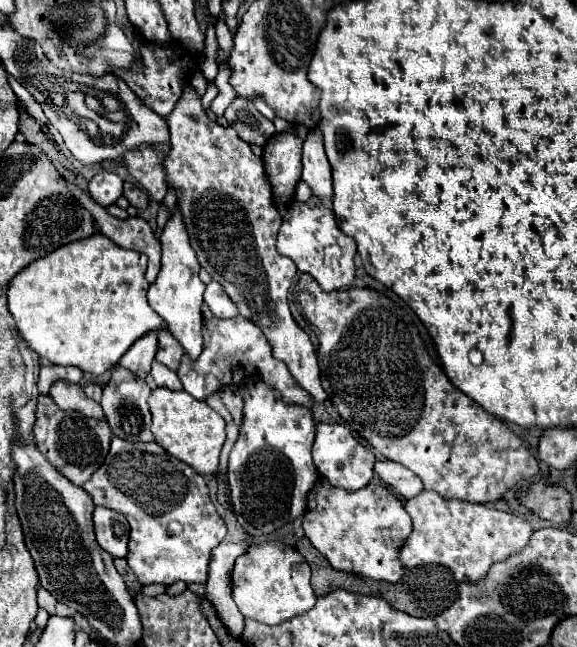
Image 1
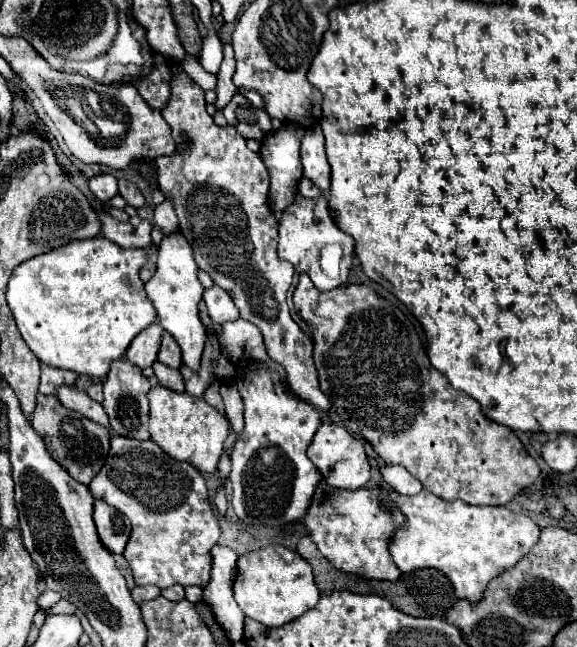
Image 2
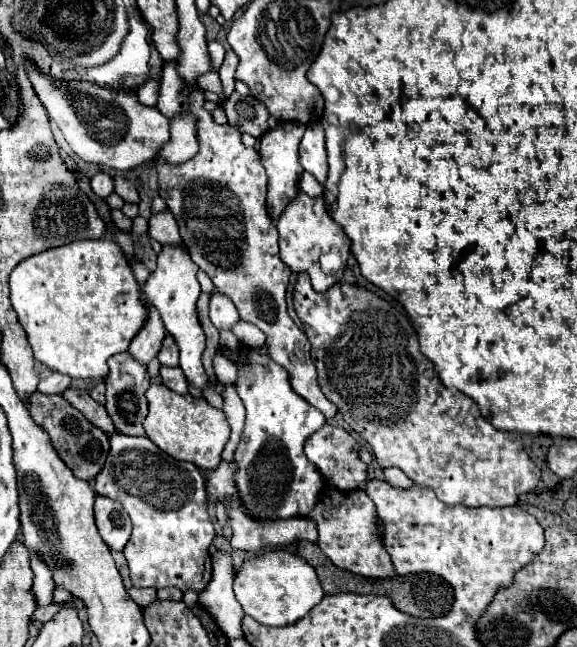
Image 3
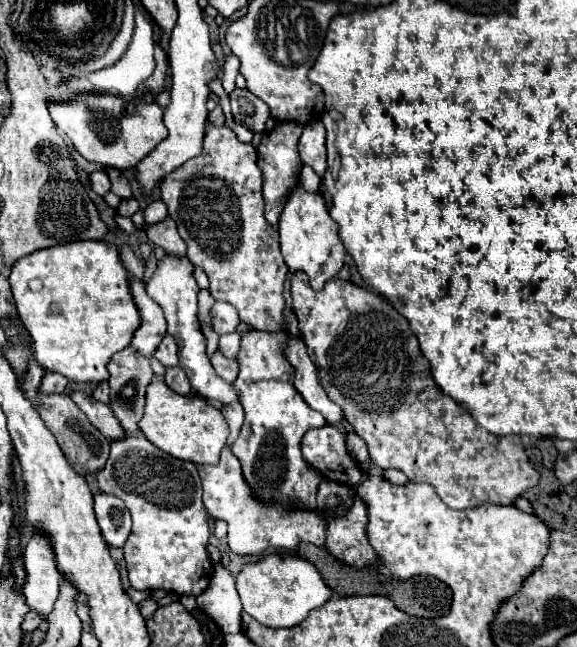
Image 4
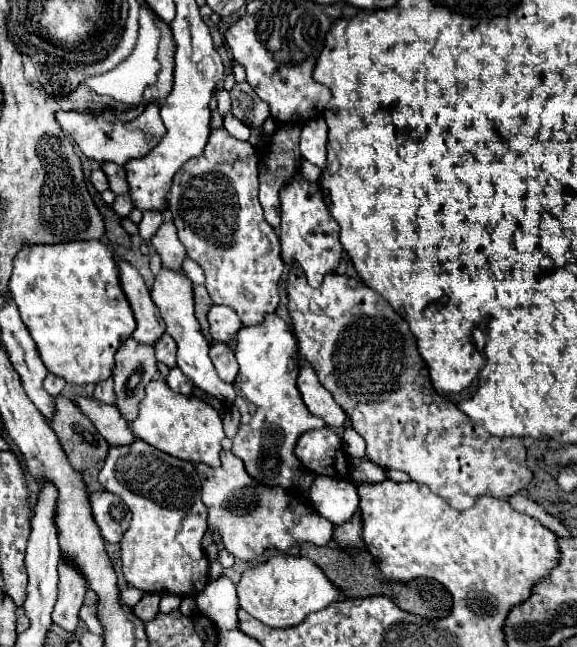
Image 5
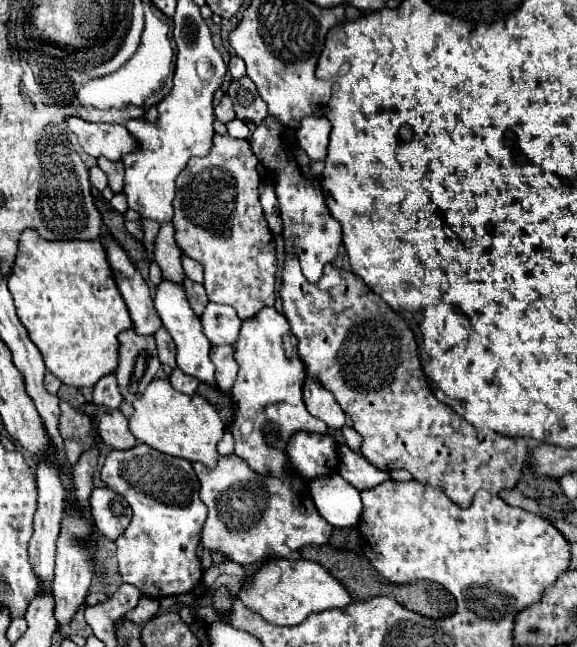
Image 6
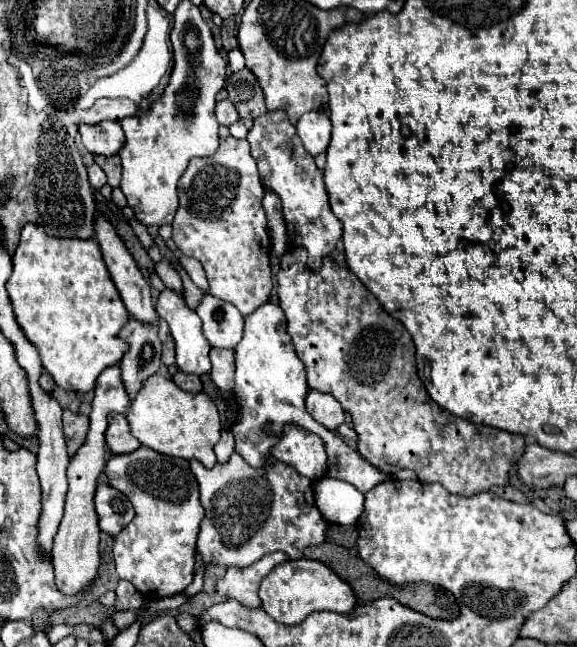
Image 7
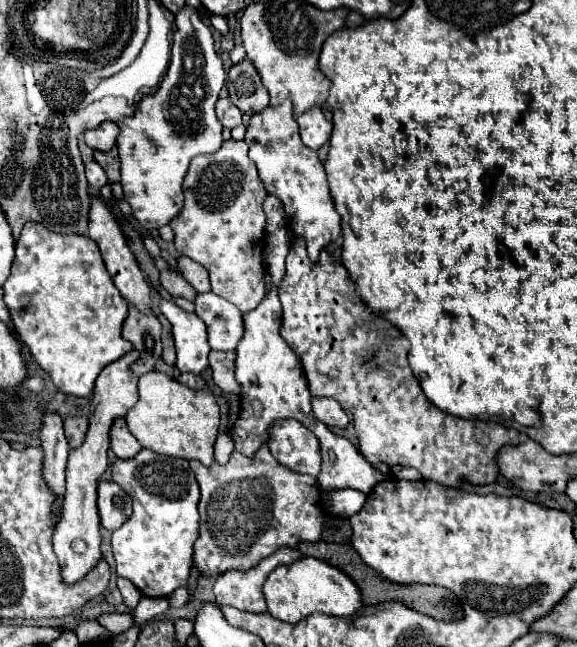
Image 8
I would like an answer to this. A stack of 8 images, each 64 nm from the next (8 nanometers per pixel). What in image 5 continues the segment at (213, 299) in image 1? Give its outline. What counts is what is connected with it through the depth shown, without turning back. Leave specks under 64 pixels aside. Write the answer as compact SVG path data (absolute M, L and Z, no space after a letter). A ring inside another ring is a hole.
M216 304L208 312L208 322L210 322L210 332L216 342L232 340L242 326L238 314L232 308L216 306Z

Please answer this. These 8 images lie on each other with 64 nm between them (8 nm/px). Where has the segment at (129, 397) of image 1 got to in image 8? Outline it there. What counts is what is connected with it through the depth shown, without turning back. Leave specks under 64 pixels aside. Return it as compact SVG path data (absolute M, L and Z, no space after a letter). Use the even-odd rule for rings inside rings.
M130 308L122 326L122 338L132 342L134 350L138 352L138 360L132 364L132 372L136 372L136 376L152 372L158 358L162 356L158 318L154 314L142 314L136 308Z

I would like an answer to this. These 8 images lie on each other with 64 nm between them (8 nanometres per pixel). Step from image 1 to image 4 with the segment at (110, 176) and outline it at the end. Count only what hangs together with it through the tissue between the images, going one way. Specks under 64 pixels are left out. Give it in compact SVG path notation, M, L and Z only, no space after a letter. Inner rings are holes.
M104 170L92 172L92 174L90 174L90 184L92 184L92 190L94 190L98 196L104 196L106 192L110 192L110 180L108 180L108 174L106 174Z

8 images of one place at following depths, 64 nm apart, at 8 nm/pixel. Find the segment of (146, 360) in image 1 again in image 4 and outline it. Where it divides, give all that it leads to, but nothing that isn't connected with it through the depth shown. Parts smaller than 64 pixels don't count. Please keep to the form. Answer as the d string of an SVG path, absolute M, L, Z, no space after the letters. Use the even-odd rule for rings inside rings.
M136 278L130 280L130 288L132 288L132 296L134 302L140 310L142 316L142 324L134 334L132 340L132 348L140 354L140 356L152 356L160 344L160 340L166 334L166 324L164 324L164 316L160 312L160 306L144 292L144 284Z

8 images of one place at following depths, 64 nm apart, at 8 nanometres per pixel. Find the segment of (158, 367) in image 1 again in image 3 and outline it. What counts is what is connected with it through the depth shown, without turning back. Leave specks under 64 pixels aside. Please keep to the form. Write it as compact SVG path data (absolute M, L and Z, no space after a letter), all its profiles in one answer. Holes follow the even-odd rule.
M160 366L160 378L162 384L168 386L170 390L178 392L178 394L186 394L188 392L188 380L182 372L182 368L168 368L168 366Z

